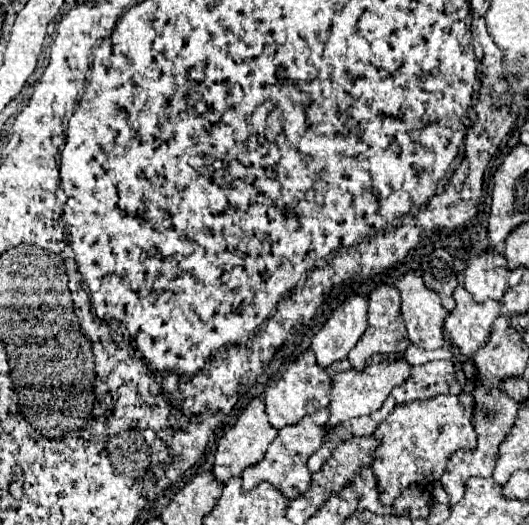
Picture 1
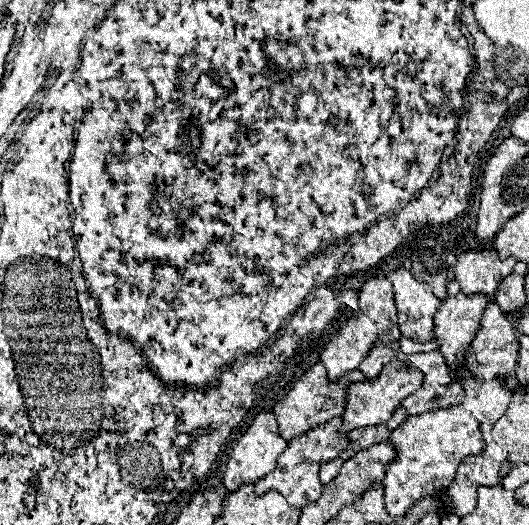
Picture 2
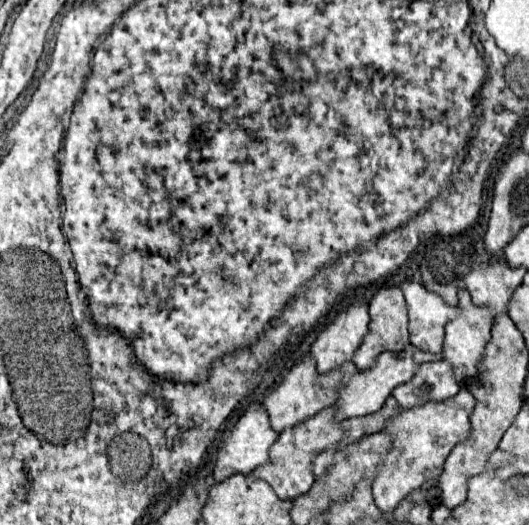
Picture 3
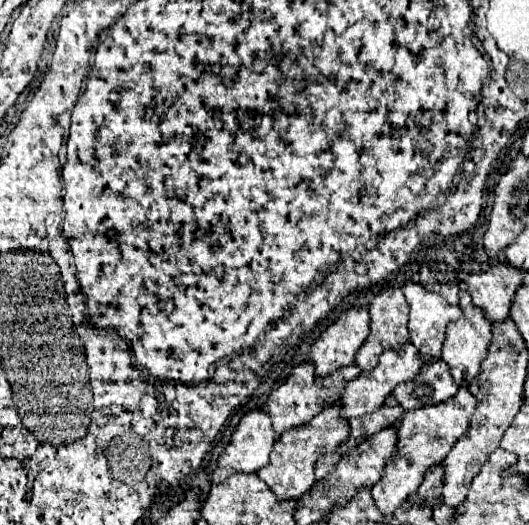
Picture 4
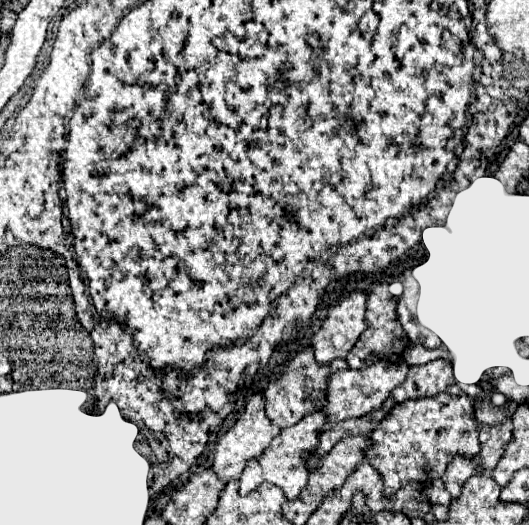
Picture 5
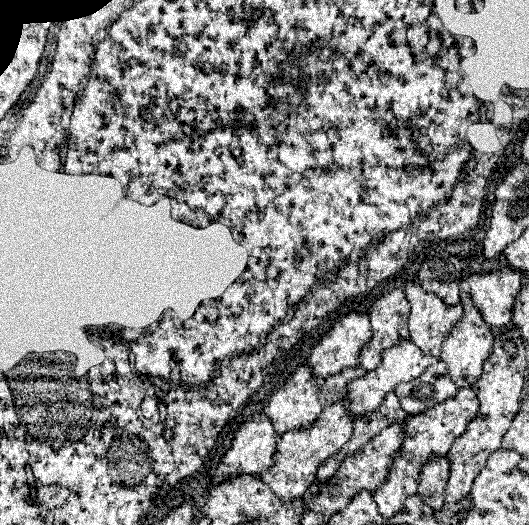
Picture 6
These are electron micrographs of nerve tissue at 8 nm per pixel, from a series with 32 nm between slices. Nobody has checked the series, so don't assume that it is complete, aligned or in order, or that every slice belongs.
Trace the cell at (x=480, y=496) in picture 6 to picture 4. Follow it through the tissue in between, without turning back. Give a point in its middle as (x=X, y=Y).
(x=497, y=510)

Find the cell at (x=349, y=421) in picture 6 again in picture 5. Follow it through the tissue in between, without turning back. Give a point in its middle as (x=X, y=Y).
(x=284, y=463)

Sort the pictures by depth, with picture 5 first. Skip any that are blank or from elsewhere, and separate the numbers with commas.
5, 1, 2, 3, 4, 6

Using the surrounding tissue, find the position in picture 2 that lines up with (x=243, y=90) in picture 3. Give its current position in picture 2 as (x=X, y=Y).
(x=233, y=81)

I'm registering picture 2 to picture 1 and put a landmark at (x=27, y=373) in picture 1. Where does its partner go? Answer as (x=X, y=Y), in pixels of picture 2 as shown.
(x=37, y=382)

